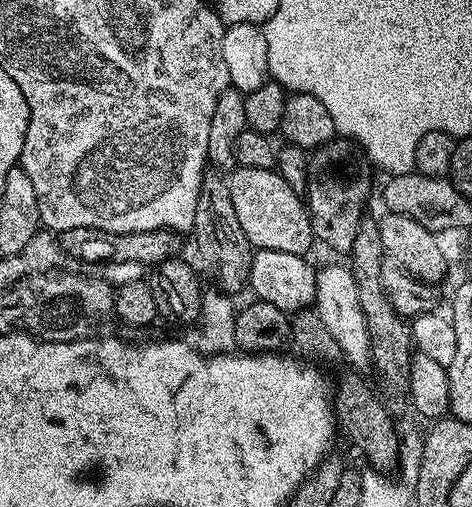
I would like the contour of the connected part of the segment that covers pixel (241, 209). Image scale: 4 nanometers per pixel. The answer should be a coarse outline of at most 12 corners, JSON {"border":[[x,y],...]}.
{"border":[[235,166],[228,182],[251,248],[315,246],[303,196],[277,170]]}

